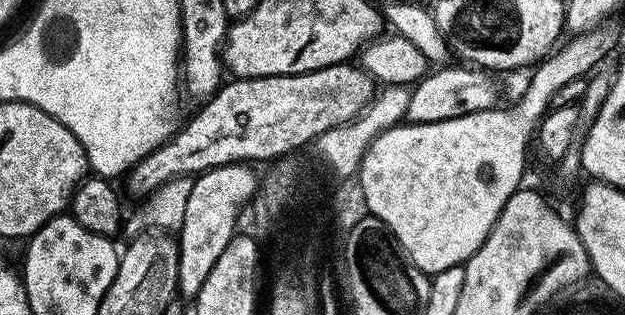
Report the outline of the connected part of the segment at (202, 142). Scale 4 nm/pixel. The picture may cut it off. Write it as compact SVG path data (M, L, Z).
M351 63L327 67L326 70L306 75L229 81L201 107L202 112L196 115L184 130L182 128L168 144L131 168L125 175L124 186L132 197L146 200L156 194L163 185L178 177L201 176L223 166L245 162L268 164L289 157L310 142L315 143L329 131L360 118L376 96L374 88L376 82L371 75Z

